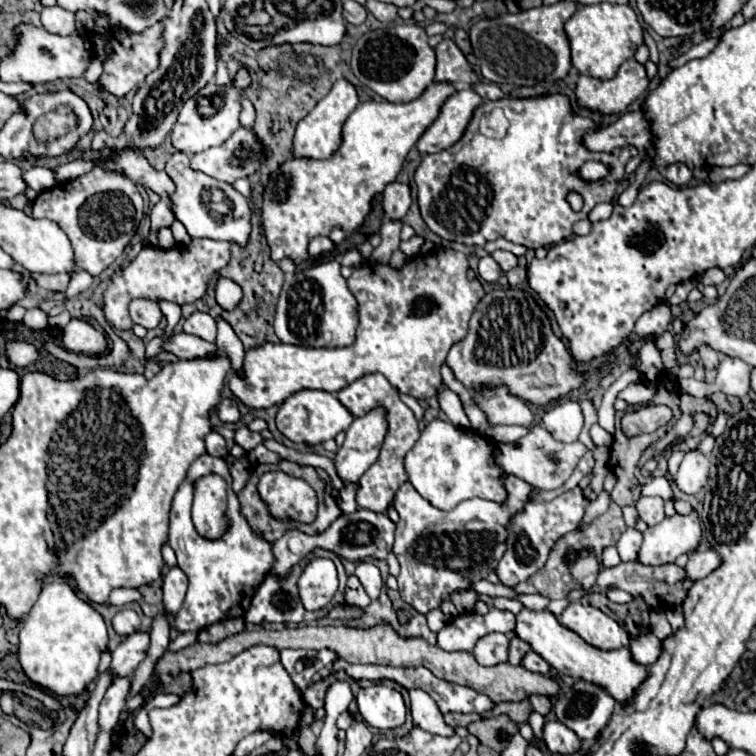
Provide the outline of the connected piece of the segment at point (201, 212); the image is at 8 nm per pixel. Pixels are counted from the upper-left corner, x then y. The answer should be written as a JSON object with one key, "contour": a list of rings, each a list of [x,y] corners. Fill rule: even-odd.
{"contour":[[[174,152],[172,158],[166,162],[168,176],[174,180],[176,184],[176,192],[172,194],[172,202],[174,202],[174,214],[176,218],[186,226],[188,234],[192,238],[210,238],[210,240],[224,240],[224,242],[232,242],[232,244],[240,244],[240,248],[244,248],[244,244],[248,244],[248,232],[252,232],[252,224],[250,224],[250,206],[248,200],[238,194],[230,184],[214,180],[202,172],[196,172],[190,168],[190,158],[184,152]],[[222,200],[230,200],[232,204],[232,212],[228,216],[214,216],[210,204],[214,202],[222,202]]]}

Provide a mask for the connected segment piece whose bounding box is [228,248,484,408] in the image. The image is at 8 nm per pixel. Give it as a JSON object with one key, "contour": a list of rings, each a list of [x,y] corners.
{"contour":[[[440,248],[438,254],[430,254],[430,266],[418,256],[400,270],[376,262],[356,268],[348,278],[348,288],[360,306],[354,346],[328,350],[292,344],[262,344],[260,348],[248,350],[244,356],[246,378],[230,374],[230,390],[248,408],[270,408],[306,388],[338,392],[366,374],[380,372],[402,394],[416,400],[436,396],[442,384],[440,368],[446,354],[452,344],[468,334],[472,312],[484,296],[482,284],[478,280],[470,282],[466,270],[466,256],[452,248]]]}

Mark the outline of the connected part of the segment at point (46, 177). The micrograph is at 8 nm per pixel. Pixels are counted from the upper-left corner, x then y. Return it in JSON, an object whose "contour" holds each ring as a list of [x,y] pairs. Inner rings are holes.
{"contour":[[[26,166],[24,180],[32,190],[44,192],[44,190],[56,186],[56,172],[52,172],[50,168],[44,168],[44,166]]]}

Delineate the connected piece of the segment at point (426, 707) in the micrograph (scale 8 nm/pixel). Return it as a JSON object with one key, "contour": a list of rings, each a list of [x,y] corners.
{"contour":[[[410,690],[410,702],[412,702],[410,710],[412,710],[412,718],[416,726],[420,726],[426,732],[438,734],[438,736],[454,734],[454,728],[450,728],[444,722],[444,716],[438,710],[436,702],[424,690]]]}

